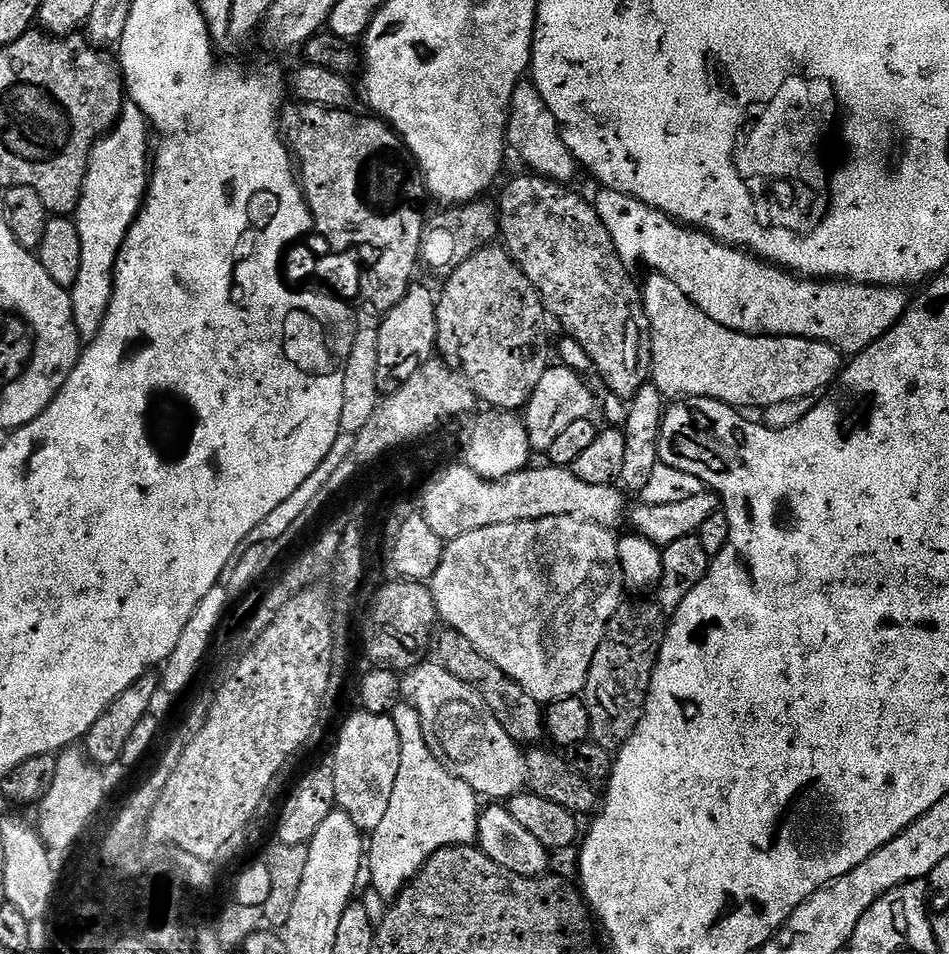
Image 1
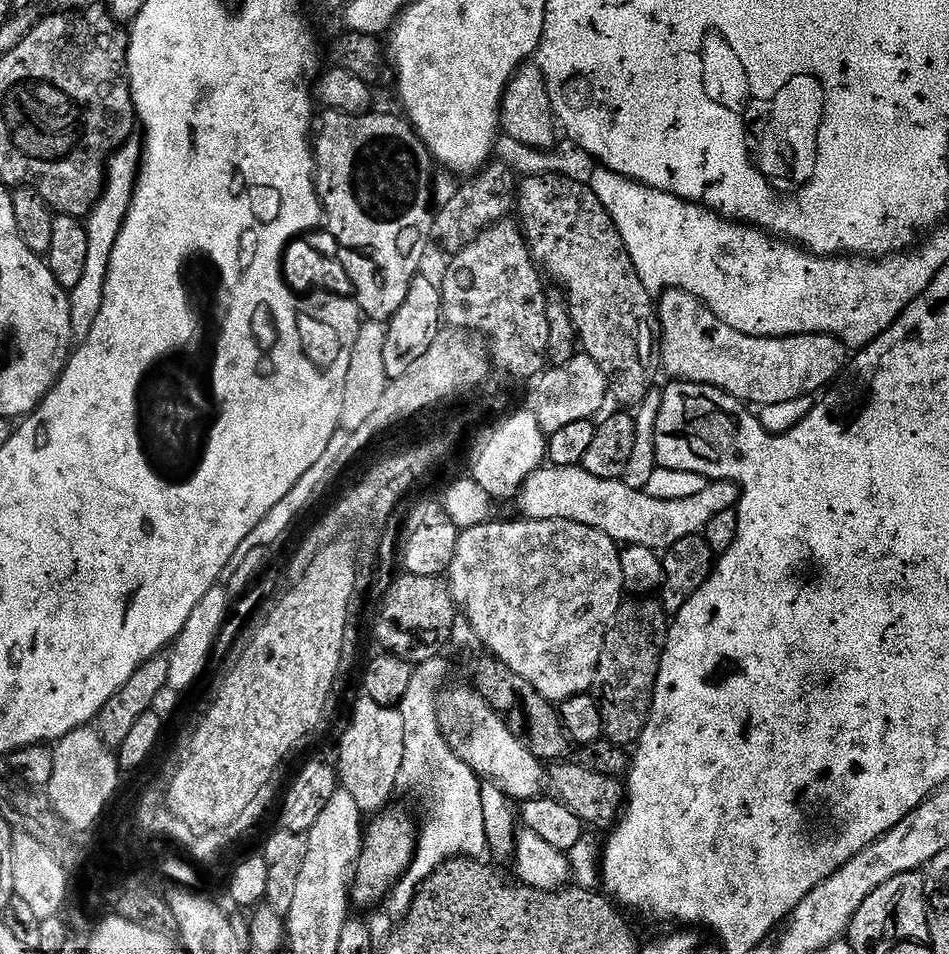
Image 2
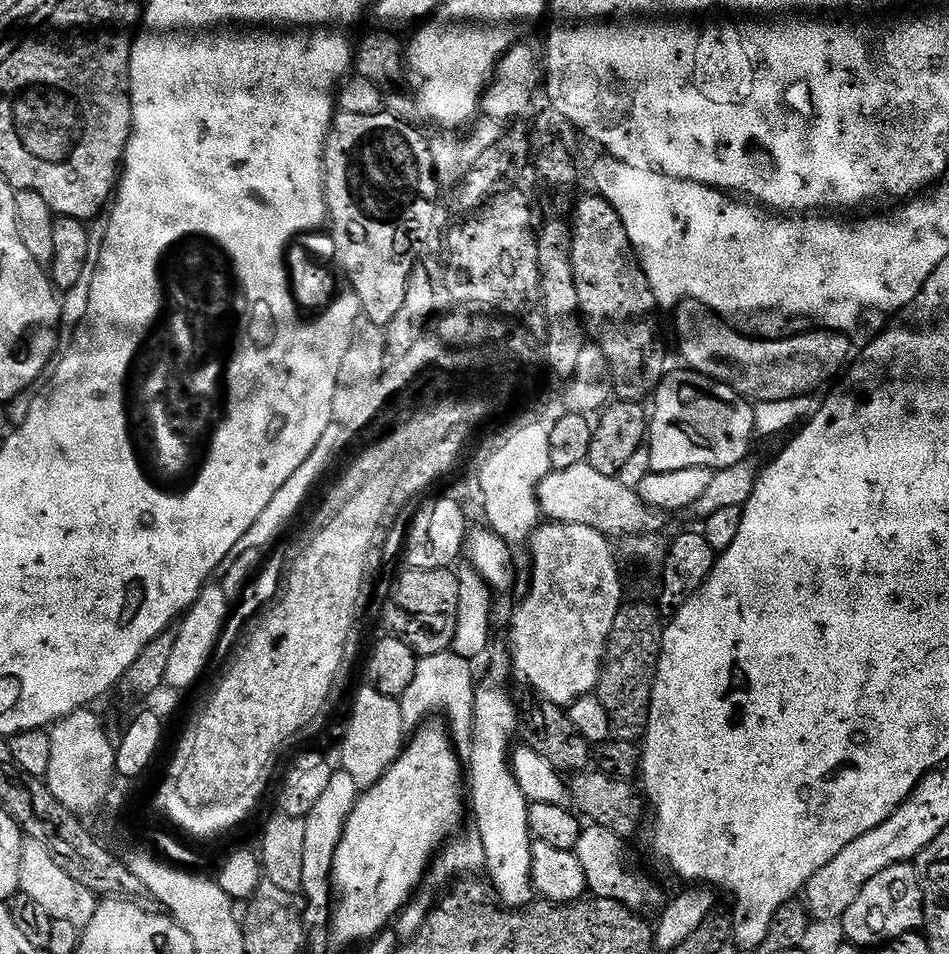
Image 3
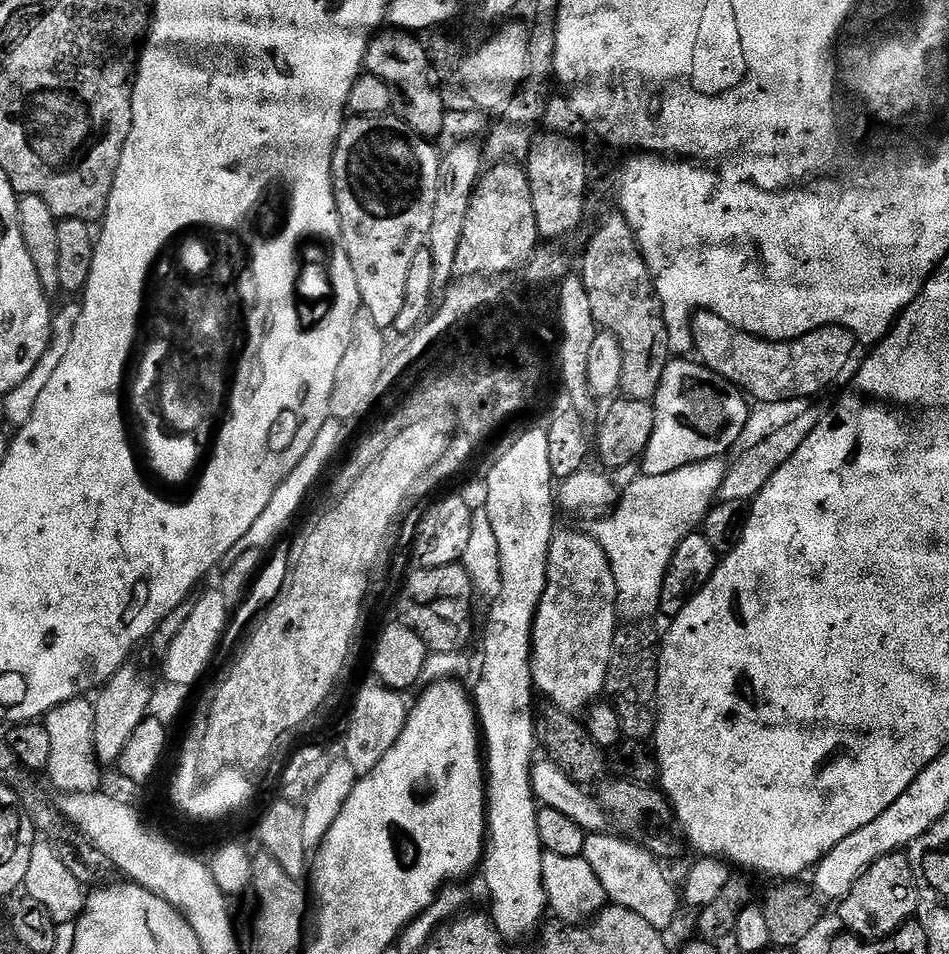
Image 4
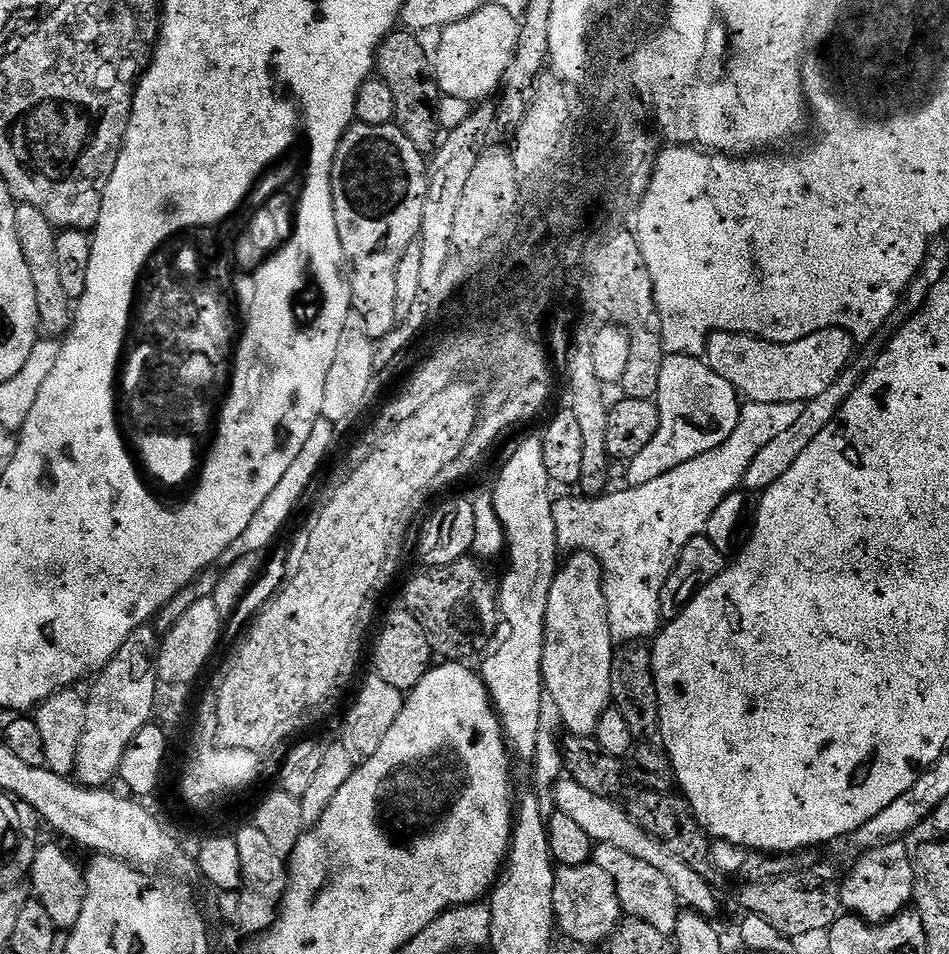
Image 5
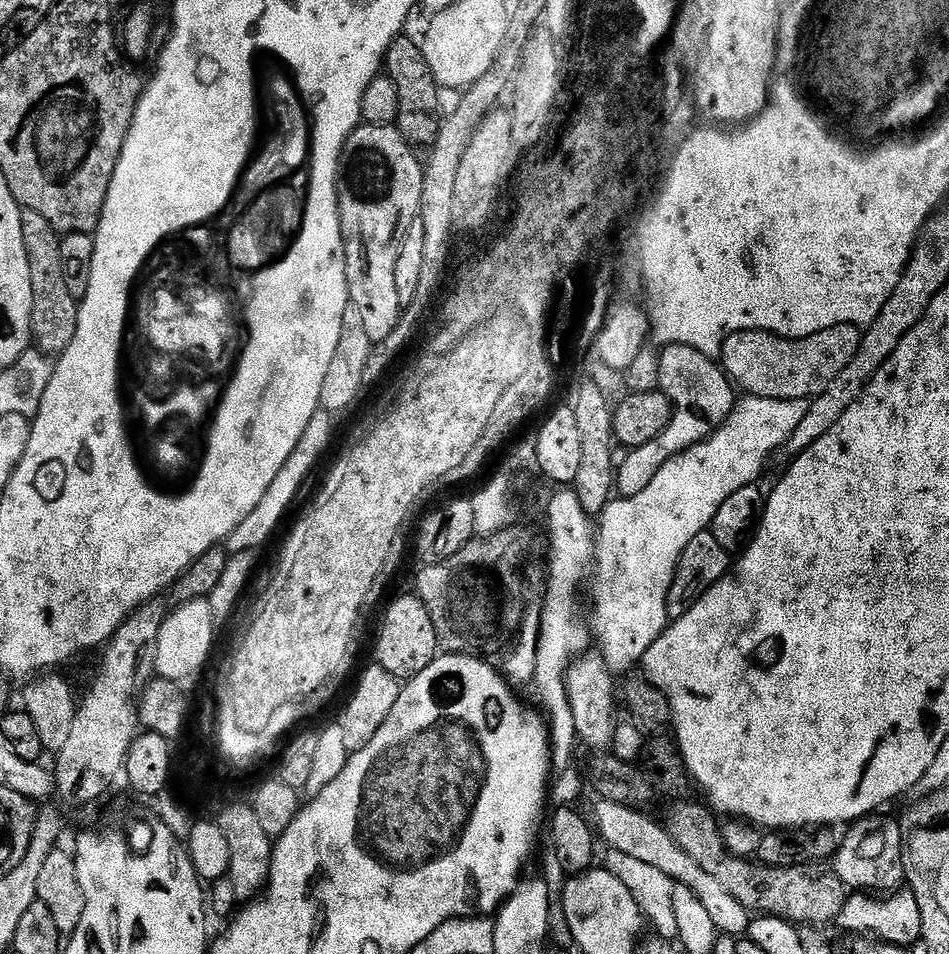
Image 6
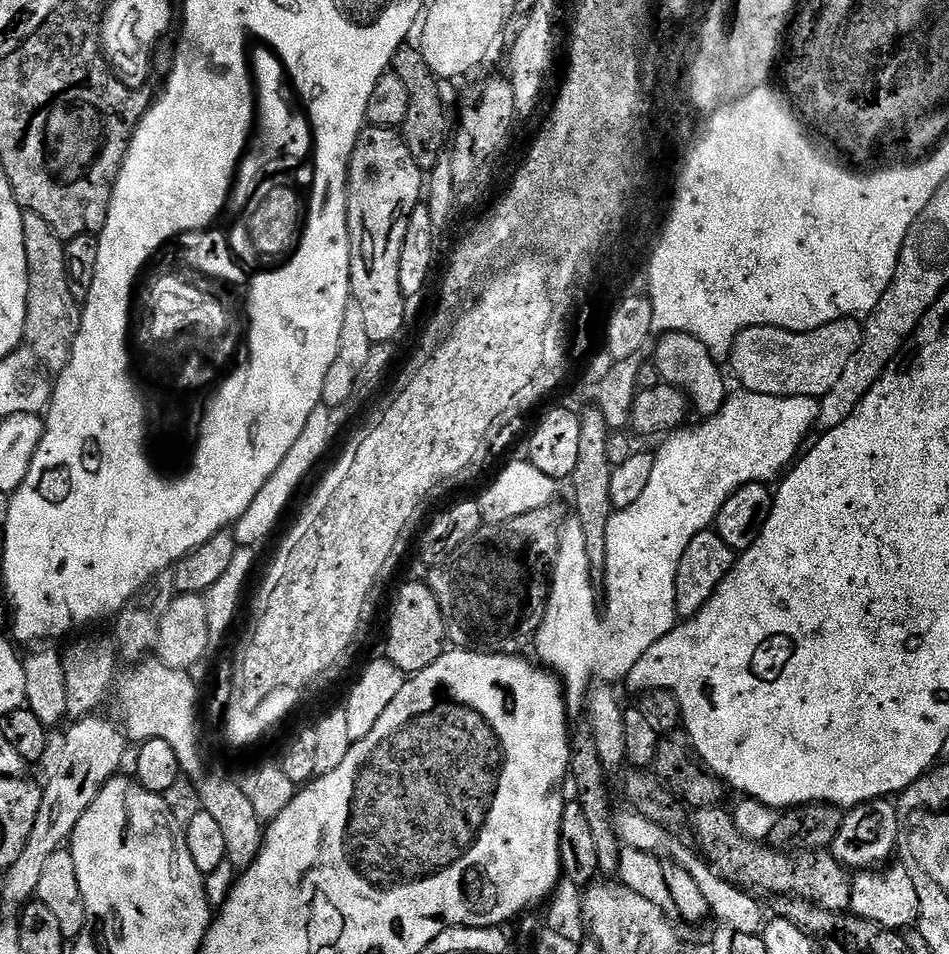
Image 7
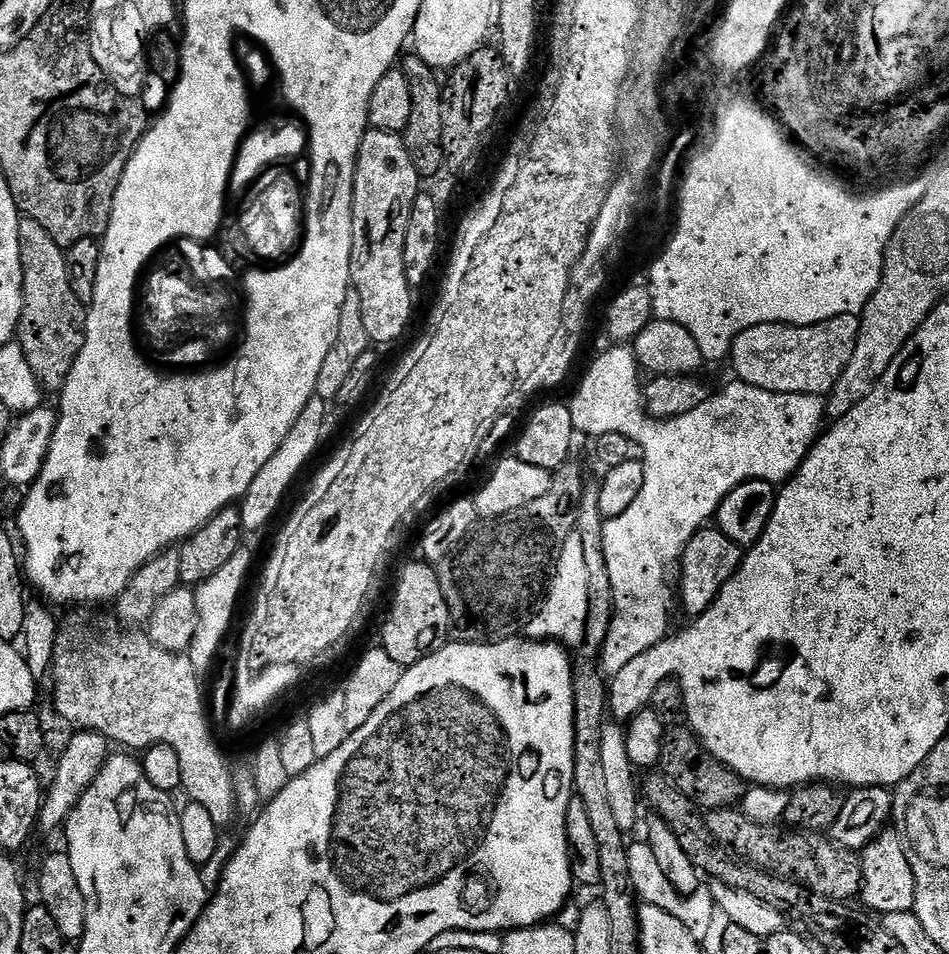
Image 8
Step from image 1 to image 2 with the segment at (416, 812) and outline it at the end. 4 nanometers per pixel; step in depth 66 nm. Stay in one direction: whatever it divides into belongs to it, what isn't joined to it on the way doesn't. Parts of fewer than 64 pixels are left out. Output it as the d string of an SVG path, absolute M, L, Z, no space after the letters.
M439 656L417 665L413 669L409 689L398 705L405 726L405 753L396 785L401 791L414 793L422 802L426 821L421 828L419 825L417 848L409 868L393 885L384 902L384 911L394 922L403 920L417 891L438 866L458 856L481 859L489 849L482 805L483 781L468 763L453 752L437 722L440 686L448 676L448 664L444 659Z

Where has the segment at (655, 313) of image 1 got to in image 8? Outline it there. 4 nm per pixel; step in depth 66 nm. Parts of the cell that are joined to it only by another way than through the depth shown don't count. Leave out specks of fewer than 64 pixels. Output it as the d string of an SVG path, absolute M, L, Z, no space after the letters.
M859 315L839 316L810 326L763 324L738 334L730 361L739 379L750 386L782 394L823 397L842 378L860 334Z

